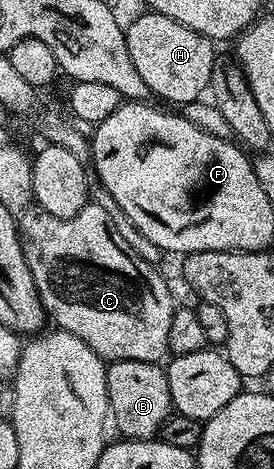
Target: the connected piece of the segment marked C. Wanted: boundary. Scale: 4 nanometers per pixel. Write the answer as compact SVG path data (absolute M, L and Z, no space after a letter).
M88 204L72 217L49 215L49 211L28 207L18 214L19 242L29 263L33 283L47 316L60 330L83 340L107 363L112 361L162 362L168 356L170 327L176 311L169 287L156 266L146 262L129 247L109 219L109 211Z

